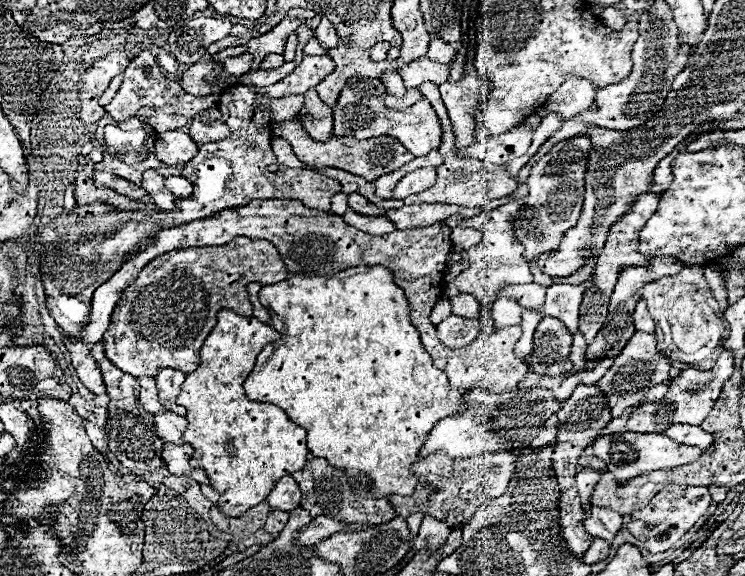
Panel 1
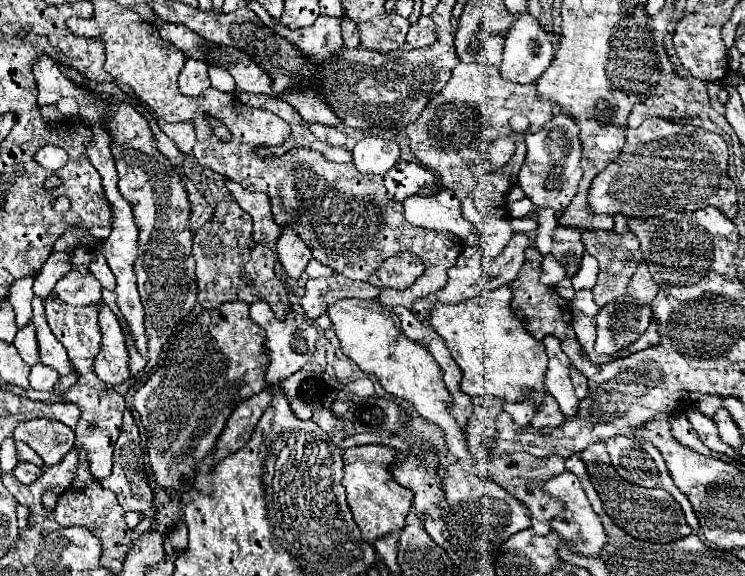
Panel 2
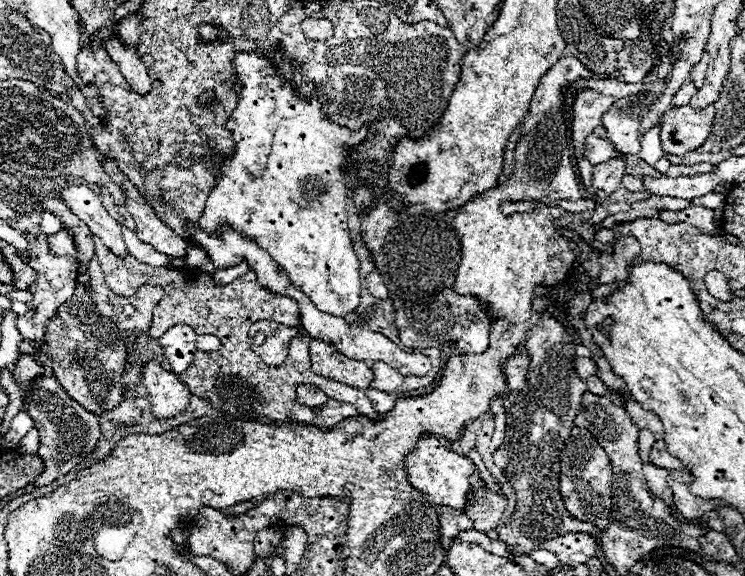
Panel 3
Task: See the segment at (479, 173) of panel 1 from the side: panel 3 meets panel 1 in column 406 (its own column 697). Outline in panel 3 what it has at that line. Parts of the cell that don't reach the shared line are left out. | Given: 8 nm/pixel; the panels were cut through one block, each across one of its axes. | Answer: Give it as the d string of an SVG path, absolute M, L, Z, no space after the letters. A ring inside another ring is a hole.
M710 192L710 194L702 196L702 198L694 198L692 202L694 202L696 206L706 206L706 208L712 208L712 210L716 210L716 208L724 208L724 204L726 204L726 194Z

